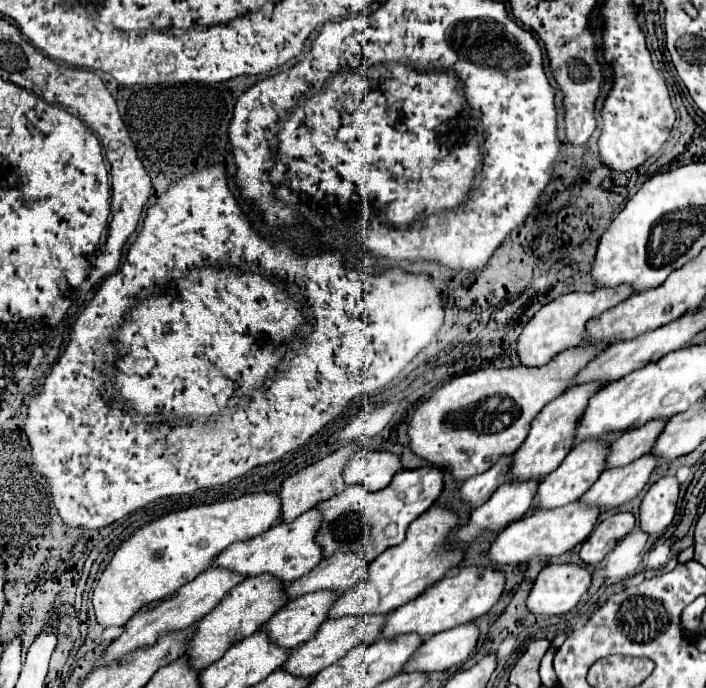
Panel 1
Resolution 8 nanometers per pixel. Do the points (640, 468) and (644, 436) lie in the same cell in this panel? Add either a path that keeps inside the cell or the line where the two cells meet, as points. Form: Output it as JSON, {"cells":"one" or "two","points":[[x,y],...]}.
{"cells":"two","points":[[606,468],[612,469],[615,467],[625,466],[626,464],[632,463],[635,459],[640,459],[642,456],[645,456],[645,453],[652,452]]}

